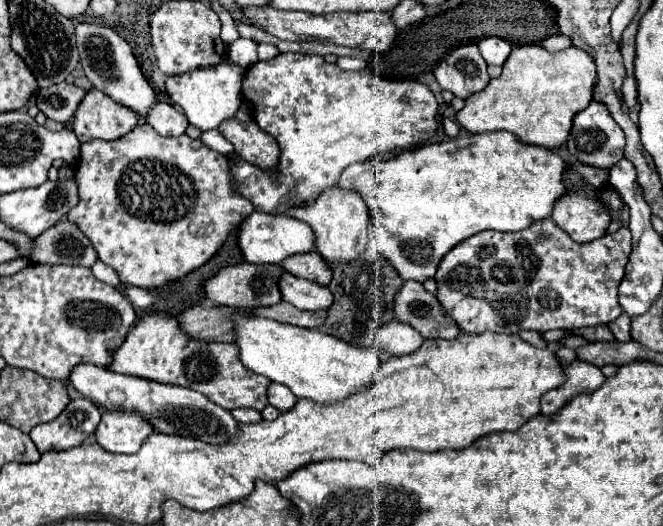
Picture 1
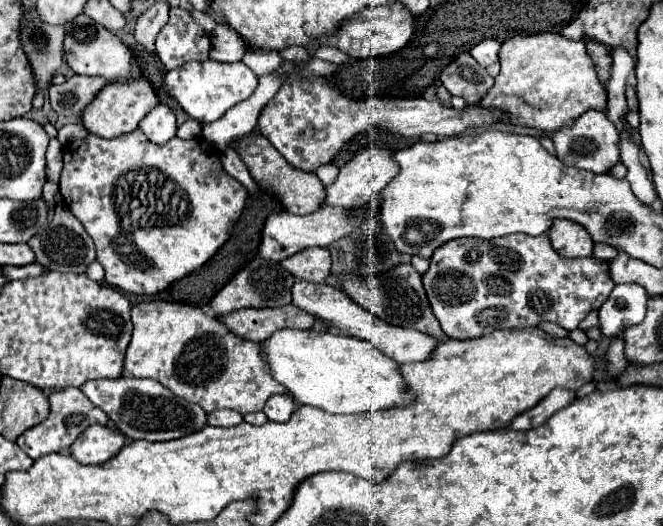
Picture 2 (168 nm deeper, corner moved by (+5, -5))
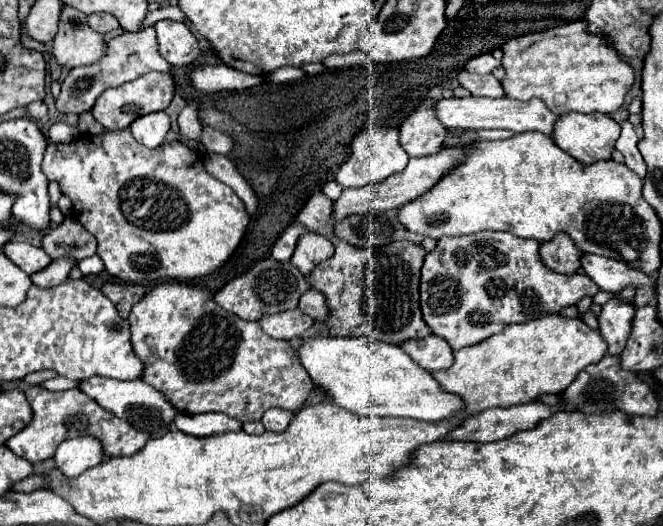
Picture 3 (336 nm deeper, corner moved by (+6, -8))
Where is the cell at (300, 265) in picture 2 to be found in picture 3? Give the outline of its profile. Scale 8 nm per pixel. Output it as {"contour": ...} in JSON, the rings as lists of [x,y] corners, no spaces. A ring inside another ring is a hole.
{"contour":[[[307,234],[301,236],[297,242],[295,254],[291,258],[291,264],[303,272],[303,276],[309,276],[317,264],[321,264],[325,258],[331,258],[335,252],[333,242],[319,234]]]}

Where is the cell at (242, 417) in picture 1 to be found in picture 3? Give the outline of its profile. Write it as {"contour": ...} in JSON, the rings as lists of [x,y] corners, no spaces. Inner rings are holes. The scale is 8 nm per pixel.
{"contour":[[[179,414],[175,418],[175,426],[191,436],[211,436],[217,432],[239,430],[241,422],[225,414]]]}

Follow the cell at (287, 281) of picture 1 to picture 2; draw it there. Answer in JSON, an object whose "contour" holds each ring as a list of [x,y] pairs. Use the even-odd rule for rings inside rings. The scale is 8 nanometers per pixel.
{"contour":[[[296,281],[294,289],[292,289],[292,303],[316,319],[330,321],[334,327],[338,327],[346,335],[354,335],[358,339],[374,343],[378,349],[382,349],[382,353],[386,353],[388,357],[394,357],[394,361],[398,361],[398,363],[426,361],[426,359],[430,359],[432,351],[438,345],[438,339],[434,339],[426,333],[420,333],[418,329],[404,329],[404,327],[394,327],[394,325],[386,325],[384,321],[378,321],[370,311],[366,311],[358,303],[354,303],[344,291],[338,291],[328,283],[314,285],[308,281]]]}

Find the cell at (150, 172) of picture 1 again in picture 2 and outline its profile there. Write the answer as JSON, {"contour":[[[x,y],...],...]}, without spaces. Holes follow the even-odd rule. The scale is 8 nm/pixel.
{"contour":[[[136,129],[132,133],[124,133],[116,139],[102,139],[98,135],[88,135],[82,141],[66,143],[64,145],[64,167],[62,167],[62,177],[60,177],[60,193],[66,201],[66,205],[70,207],[70,211],[82,221],[84,229],[94,239],[98,261],[102,263],[102,267],[106,271],[106,283],[110,283],[112,287],[120,287],[122,291],[136,293],[136,295],[156,295],[162,289],[166,289],[170,283],[186,277],[194,269],[200,269],[232,235],[232,229],[236,227],[236,223],[244,211],[244,205],[246,205],[246,187],[222,169],[218,151],[214,151],[214,147],[210,143],[206,143],[202,137],[194,137],[194,139],[172,137],[166,145],[152,145],[152,141],[148,141],[140,129]]]}

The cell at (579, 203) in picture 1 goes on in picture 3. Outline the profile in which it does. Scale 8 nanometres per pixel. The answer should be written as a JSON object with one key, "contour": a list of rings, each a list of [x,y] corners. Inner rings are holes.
{"contour":[[[559,234],[553,240],[547,240],[539,246],[539,256],[555,272],[563,274],[575,274],[581,266],[581,256],[583,252],[569,240],[569,234]]]}

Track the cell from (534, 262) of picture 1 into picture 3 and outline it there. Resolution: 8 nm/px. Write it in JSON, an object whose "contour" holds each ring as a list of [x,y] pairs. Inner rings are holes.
{"contour":[[[481,232],[473,236],[449,236],[439,238],[431,254],[425,256],[421,268],[421,310],[423,320],[431,332],[445,338],[453,350],[473,346],[501,332],[507,324],[529,322],[545,314],[557,314],[567,306],[575,306],[585,296],[599,292],[593,280],[581,280],[581,274],[557,274],[549,270],[539,258],[539,246],[535,240],[517,238],[509,232]]]}

